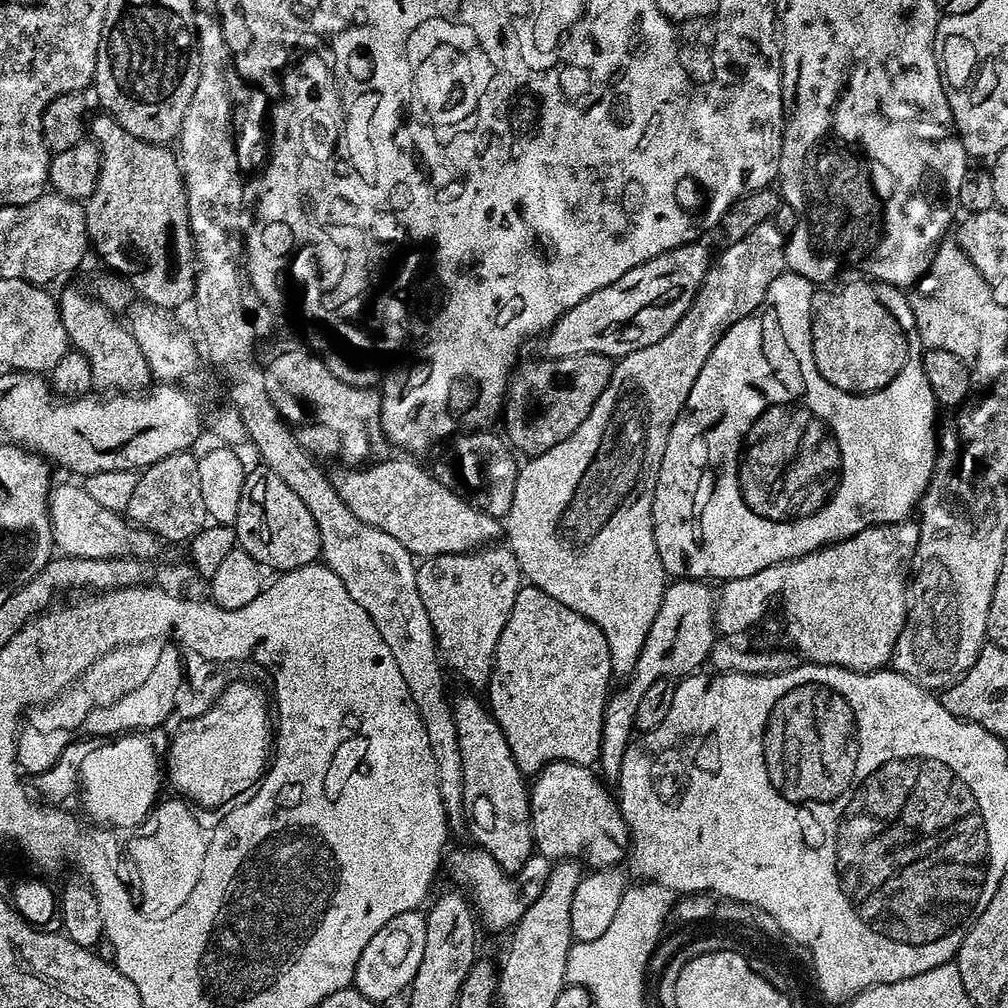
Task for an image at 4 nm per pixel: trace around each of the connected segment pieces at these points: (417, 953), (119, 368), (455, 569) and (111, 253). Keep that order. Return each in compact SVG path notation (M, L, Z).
M414 910L404 911L382 926L359 955L359 962L354 969L355 988L366 994L366 998L377 1002L392 1000L400 991L401 995L411 985L414 974L418 974L418 966L422 964L427 925L427 917L421 911Z
M68 288L64 293L59 293L58 303L60 306L60 317L62 324L66 326L66 332L75 351L83 352L90 362L92 371L92 383L100 390L144 390L149 387L153 374L148 368L146 358L143 357L142 349L134 340L134 334L126 326L125 321L117 313L112 312L102 302L98 302L95 296L87 291L79 292L76 288Z
M485 546L475 552L438 554L419 561L416 577L418 595L422 597L422 606L426 606L426 614L430 614L430 626L436 635L436 647L440 650L443 663L451 671L453 668L470 687L487 689L498 638L502 638L502 630L514 610L514 598L518 598L518 590L522 587L522 573L514 554L506 546Z
M99 114L93 115L90 120L90 136L96 141L98 150L100 151L100 173L98 174L98 182L94 186L92 195L86 201L84 213L86 214L86 230L88 231L88 242L93 253L97 252L102 259L105 260L107 267L111 271L121 275L132 286L132 291L141 301L153 304L155 308L167 308L169 310L177 310L184 303L191 301L196 295L196 270L198 261L196 259L196 246L192 238L190 230L190 222L188 221L188 199L186 198L186 190L184 189L184 171L180 169L180 161L177 153L171 147L163 144L151 144L150 142L142 142L142 138L134 138L134 134L130 134L130 130L123 128L121 124L110 115Z

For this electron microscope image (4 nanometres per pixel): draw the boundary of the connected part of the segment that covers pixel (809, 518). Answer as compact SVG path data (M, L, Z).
M786 270L778 278L774 278L760 305L750 314L746 314L746 318L734 322L734 326L730 326L730 330L722 334L714 350L710 350L710 358L706 358L706 366L702 366L702 371L698 373L698 379L690 390L690 398L686 398L684 409L680 411L670 430L670 438L666 438L666 454L662 454L662 466L658 470L654 486L654 542L658 558L662 558L662 566L669 577L701 582L746 578L758 574L758 570L766 570L766 566L796 560L800 556L818 551L819 548L825 548L827 544L836 544L862 530L872 528L875 524L893 524L899 520L907 520L917 511L938 459L938 405L934 390L930 390L930 382L926 382L926 370L922 370L922 345L916 329L911 299L906 295L905 289L896 288L892 284L876 282L872 284L872 288L882 305L886 306L886 310L897 319L908 343L908 357L902 370L898 371L892 382L877 392L864 395L843 392L837 386L832 386L818 372L812 349L811 302L814 285L797 272Z

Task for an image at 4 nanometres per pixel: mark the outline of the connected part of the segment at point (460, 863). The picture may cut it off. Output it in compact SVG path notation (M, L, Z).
M481 848L474 850L460 850L454 852L446 860L446 868L449 868L451 874L462 884L468 884L474 894L473 903L477 911L482 912L480 915L481 923L484 923L492 930L509 931L519 923L520 918L525 913L527 905L531 903L541 892L542 886L545 885L546 878L552 872L553 863L548 857L535 853L529 858L528 862L521 868L521 877L525 877L522 894L513 880L507 873L501 870L501 867L495 862L490 854Z

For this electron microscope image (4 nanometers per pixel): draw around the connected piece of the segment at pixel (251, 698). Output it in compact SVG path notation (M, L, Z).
M236 678L225 683L222 695L209 712L196 716L176 737L168 748L166 772L172 775L172 784L179 795L197 808L209 808L216 816L230 814L243 800L254 798L260 788L260 768L274 755L274 712L270 700L264 697L259 683Z

